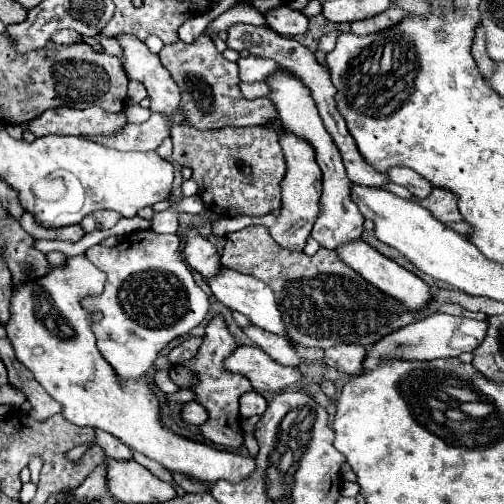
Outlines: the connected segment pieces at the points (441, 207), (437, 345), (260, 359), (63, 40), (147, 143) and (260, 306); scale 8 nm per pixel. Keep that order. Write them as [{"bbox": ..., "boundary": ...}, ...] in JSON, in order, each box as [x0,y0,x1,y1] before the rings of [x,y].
[{"bbox":[419,189,463,223],"boundary":[[[433,189],[431,195],[421,199],[419,203],[431,215],[435,215],[435,219],[439,219],[443,223],[453,223],[453,221],[461,221],[463,219],[459,209],[457,209],[457,199],[455,199],[455,195],[451,195],[451,191]]]},{"bbox":[365,313,489,369],"boundary":[[[433,313],[421,321],[415,321],[387,337],[383,337],[379,343],[375,343],[367,351],[365,359],[365,369],[375,369],[379,365],[379,359],[383,357],[397,357],[397,359],[419,359],[419,361],[431,361],[431,359],[447,359],[447,357],[459,357],[465,351],[475,351],[479,343],[483,341],[487,333],[489,323],[479,321],[479,319],[469,319],[469,317],[455,317],[455,315],[445,315],[445,313]]]},{"bbox":[225,347,301,393],"boundary":[[[237,347],[235,353],[225,359],[225,367],[249,377],[257,391],[277,393],[301,381],[301,371],[297,367],[275,363],[275,359],[259,347]]]},{"bbox":[51,29,83,45],"boundary":[[[63,29],[63,31],[55,33],[53,38],[51,38],[51,41],[57,43],[57,45],[71,45],[71,43],[79,43],[79,41],[83,41],[83,37],[81,37],[79,33],[75,33],[75,31]]]},{"bbox":[89,115,171,151],"boundary":[[[151,115],[145,123],[127,123],[119,135],[113,139],[89,139],[103,147],[119,149],[119,151],[153,151],[157,145],[169,137],[171,123],[163,115]]]},{"bbox":[205,267,297,347],"boundary":[[[227,267],[221,269],[221,273],[215,277],[215,279],[205,279],[207,285],[211,287],[213,295],[225,303],[229,309],[235,309],[239,313],[243,313],[253,325],[269,331],[269,333],[275,333],[283,339],[287,339],[291,343],[291,347],[297,347],[297,343],[287,335],[287,327],[283,323],[283,317],[281,317],[281,311],[277,309],[277,303],[275,303],[275,297],[273,297],[273,291],[269,285],[265,285],[263,281],[255,279],[255,277],[249,277],[249,275],[243,275],[243,273],[237,273],[237,271],[231,271]]]}]

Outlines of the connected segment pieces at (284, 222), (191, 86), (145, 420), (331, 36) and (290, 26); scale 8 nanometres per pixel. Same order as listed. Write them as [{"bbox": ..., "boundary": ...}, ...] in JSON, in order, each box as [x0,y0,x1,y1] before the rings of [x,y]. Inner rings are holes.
[{"bbox":[213,131,321,251],"boundary":[[[279,131],[279,143],[283,149],[283,155],[287,157],[287,171],[281,183],[281,213],[279,215],[265,215],[265,217],[223,217],[217,223],[213,223],[213,233],[218,236],[225,236],[227,233],[238,231],[249,225],[265,225],[271,231],[271,237],[275,243],[283,249],[291,251],[303,251],[303,243],[307,241],[313,223],[319,213],[319,195],[321,195],[321,169],[315,161],[313,147],[293,131]]]},{"bbox":[159,35,277,129],"boundary":[[[203,35],[193,45],[177,41],[173,45],[165,45],[159,53],[163,67],[173,75],[175,83],[183,95],[183,111],[187,115],[187,125],[197,129],[221,129],[221,127],[247,127],[247,125],[267,125],[277,121],[275,105],[271,99],[243,99],[239,91],[239,75],[237,63],[227,61],[213,45],[213,41]]]},{"bbox":[7,255,255,483],"boundary":[[[85,255],[69,257],[67,267],[51,267],[51,271],[35,281],[35,283],[25,283],[21,287],[13,289],[13,299],[11,299],[11,319],[7,329],[7,335],[15,347],[17,359],[35,375],[35,379],[41,383],[41,387],[63,405],[61,415],[79,427],[93,427],[93,429],[103,429],[117,439],[125,441],[133,451],[139,451],[155,461],[159,461],[167,471],[179,471],[183,475],[189,475],[199,481],[219,481],[227,479],[231,483],[237,483],[247,477],[255,469],[255,461],[251,457],[241,457],[237,453],[221,451],[211,445],[195,443],[185,437],[179,437],[171,431],[167,431],[161,421],[159,421],[159,399],[153,393],[153,385],[149,379],[133,379],[125,381],[123,387],[117,383],[115,371],[111,369],[109,363],[101,357],[97,345],[95,345],[95,335],[91,331],[91,315],[81,307],[81,299],[85,295],[99,295],[105,285],[105,275],[99,271],[93,263],[85,259]],[[47,295],[51,301],[49,313],[43,313],[39,307],[39,297]]]},{"bbox":[317,31,340,53],"boundary":[[[333,31],[327,35],[323,35],[317,44],[317,50],[321,50],[325,53],[332,51],[335,47],[336,38],[340,33],[340,31]]]},{"bbox":[265,5,309,37],"boundary":[[[287,5],[269,9],[265,13],[265,19],[267,19],[269,29],[273,29],[275,33],[285,35],[285,37],[305,33],[307,27],[309,27],[309,19],[301,11],[295,11],[291,7],[287,7]]]}]

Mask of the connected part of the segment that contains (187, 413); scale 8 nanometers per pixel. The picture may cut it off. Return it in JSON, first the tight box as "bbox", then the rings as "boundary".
{"bbox":[181,401,207,425],"boundary":[[[191,401],[191,403],[185,403],[185,405],[183,405],[183,409],[181,409],[181,419],[183,419],[185,423],[201,425],[201,423],[207,421],[207,411],[205,411],[201,405],[197,405],[195,401]]]}

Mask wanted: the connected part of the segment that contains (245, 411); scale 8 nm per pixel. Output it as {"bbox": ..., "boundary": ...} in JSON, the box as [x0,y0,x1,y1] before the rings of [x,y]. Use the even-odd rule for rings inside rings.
{"bbox":[241,391,267,417],"boundary":[[[257,391],[245,393],[241,399],[241,417],[253,417],[253,415],[263,415],[267,409],[267,401],[263,395],[259,395]]]}

